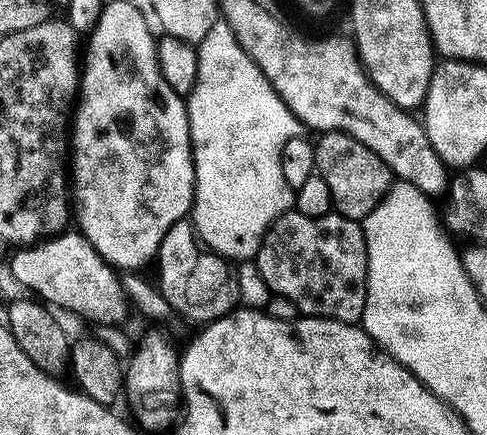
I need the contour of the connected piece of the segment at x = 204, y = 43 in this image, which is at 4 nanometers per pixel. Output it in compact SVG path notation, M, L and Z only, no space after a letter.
M219 20L210 28L210 32L198 44L198 80L192 93L187 95L188 131L192 137L192 163L196 166L196 197L190 211L191 221L194 223L201 242L205 242L215 254L221 254L229 260L252 260L260 250L262 240L266 232L274 222L277 222L284 214L289 213L294 206L294 191L286 179L282 176L282 147L286 140L299 138L302 134L302 123L294 116L294 112L281 100L278 92L269 84L266 76L258 68L252 57L244 51L242 44L238 42L234 32L228 27L228 23Z

